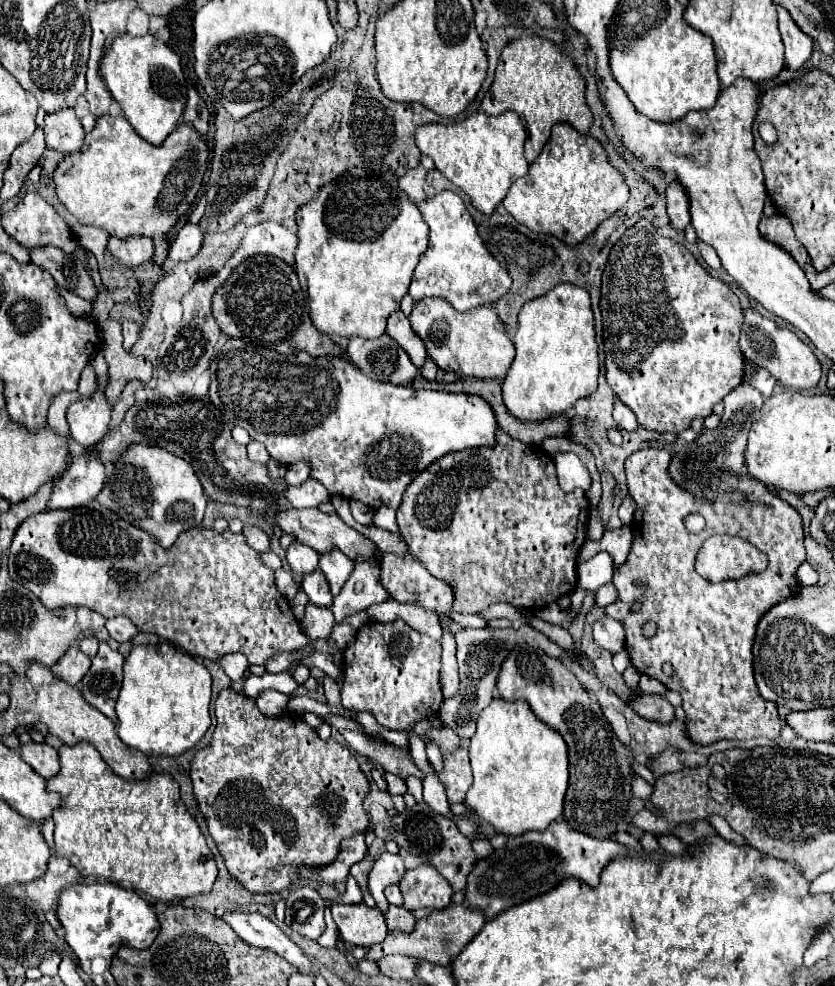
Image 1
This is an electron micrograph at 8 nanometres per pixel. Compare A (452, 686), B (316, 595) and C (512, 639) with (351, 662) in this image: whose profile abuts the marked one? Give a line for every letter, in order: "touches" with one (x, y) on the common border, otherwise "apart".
A: touches (440, 672)
B: apart
C: touches (440, 706)

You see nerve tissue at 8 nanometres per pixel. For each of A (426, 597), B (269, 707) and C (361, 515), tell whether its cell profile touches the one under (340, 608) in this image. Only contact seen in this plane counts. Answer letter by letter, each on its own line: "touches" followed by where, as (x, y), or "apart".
A: touches (380, 578)
B: apart
C: apart

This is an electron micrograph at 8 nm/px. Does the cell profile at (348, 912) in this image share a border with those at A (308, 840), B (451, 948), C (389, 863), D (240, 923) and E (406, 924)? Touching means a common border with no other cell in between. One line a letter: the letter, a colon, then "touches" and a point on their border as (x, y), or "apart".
A: apart
B: touches (380, 942)
C: touches (380, 910)
D: apart
E: touches (386, 923)

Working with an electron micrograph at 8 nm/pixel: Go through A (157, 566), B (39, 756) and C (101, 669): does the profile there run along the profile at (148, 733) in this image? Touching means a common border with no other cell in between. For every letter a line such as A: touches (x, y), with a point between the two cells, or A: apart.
A: touches (183, 650)
B: apart
C: touches (119, 691)

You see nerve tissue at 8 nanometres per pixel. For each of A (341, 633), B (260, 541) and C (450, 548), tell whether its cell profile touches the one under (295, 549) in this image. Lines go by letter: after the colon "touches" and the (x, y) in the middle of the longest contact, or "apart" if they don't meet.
A: apart
B: apart
C: apart

